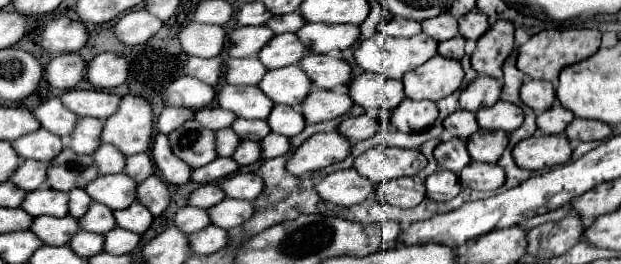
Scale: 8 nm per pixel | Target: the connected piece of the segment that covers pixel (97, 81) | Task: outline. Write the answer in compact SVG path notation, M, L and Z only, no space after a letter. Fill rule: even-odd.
M113 52L97 54L87 64L87 80L97 90L109 90L127 80L127 62L123 56L117 56Z

